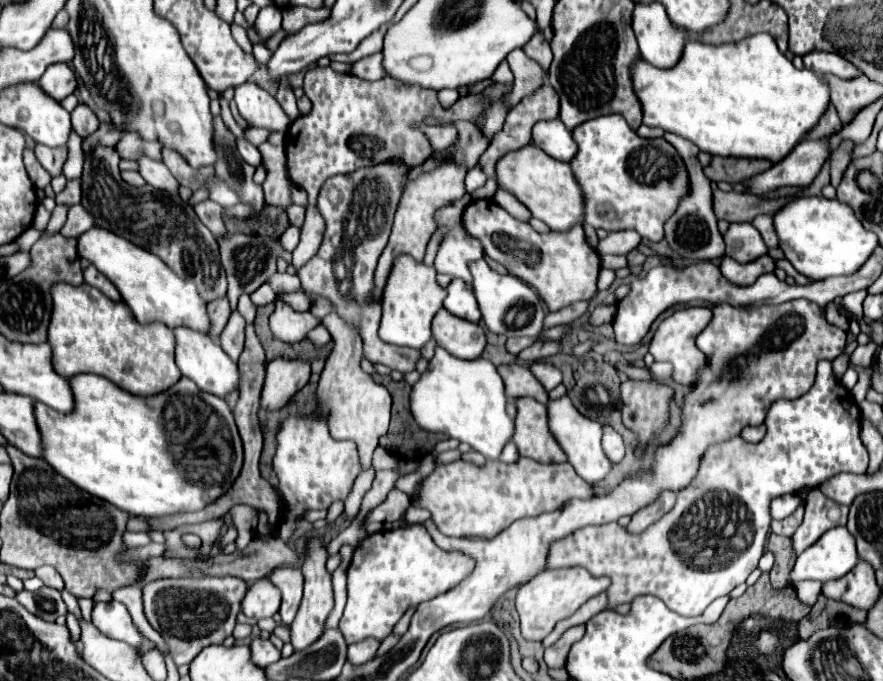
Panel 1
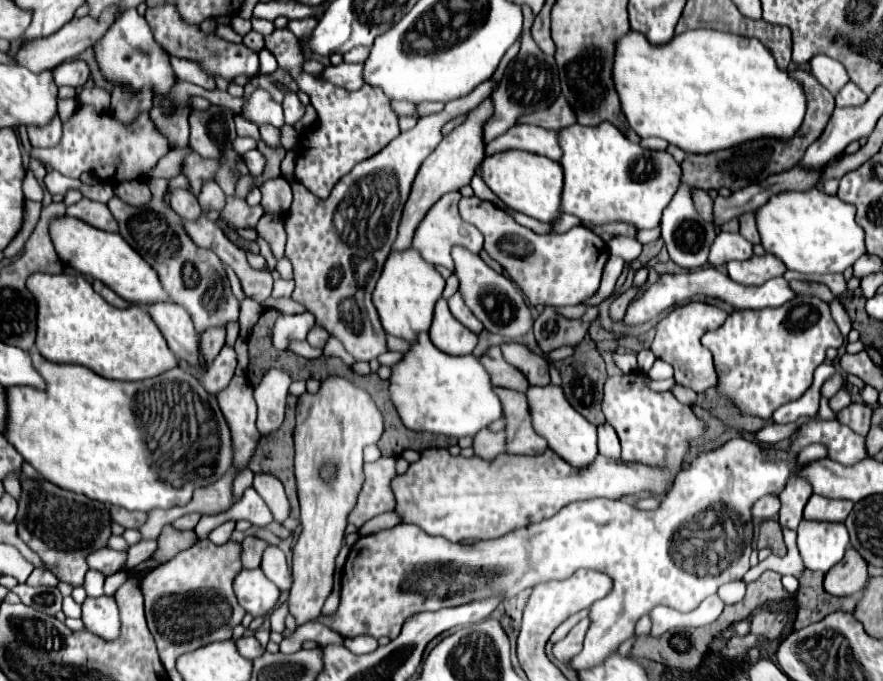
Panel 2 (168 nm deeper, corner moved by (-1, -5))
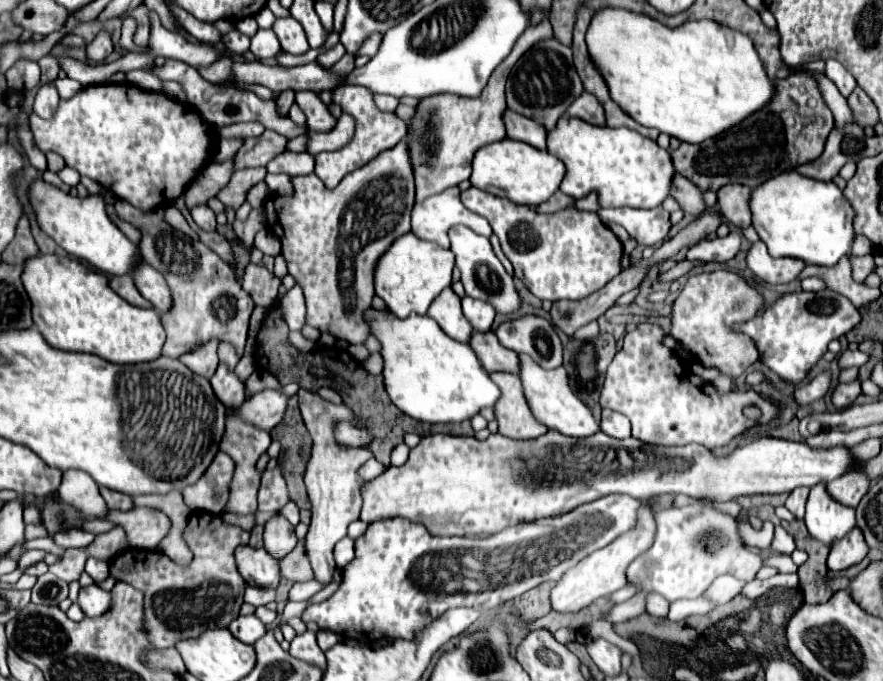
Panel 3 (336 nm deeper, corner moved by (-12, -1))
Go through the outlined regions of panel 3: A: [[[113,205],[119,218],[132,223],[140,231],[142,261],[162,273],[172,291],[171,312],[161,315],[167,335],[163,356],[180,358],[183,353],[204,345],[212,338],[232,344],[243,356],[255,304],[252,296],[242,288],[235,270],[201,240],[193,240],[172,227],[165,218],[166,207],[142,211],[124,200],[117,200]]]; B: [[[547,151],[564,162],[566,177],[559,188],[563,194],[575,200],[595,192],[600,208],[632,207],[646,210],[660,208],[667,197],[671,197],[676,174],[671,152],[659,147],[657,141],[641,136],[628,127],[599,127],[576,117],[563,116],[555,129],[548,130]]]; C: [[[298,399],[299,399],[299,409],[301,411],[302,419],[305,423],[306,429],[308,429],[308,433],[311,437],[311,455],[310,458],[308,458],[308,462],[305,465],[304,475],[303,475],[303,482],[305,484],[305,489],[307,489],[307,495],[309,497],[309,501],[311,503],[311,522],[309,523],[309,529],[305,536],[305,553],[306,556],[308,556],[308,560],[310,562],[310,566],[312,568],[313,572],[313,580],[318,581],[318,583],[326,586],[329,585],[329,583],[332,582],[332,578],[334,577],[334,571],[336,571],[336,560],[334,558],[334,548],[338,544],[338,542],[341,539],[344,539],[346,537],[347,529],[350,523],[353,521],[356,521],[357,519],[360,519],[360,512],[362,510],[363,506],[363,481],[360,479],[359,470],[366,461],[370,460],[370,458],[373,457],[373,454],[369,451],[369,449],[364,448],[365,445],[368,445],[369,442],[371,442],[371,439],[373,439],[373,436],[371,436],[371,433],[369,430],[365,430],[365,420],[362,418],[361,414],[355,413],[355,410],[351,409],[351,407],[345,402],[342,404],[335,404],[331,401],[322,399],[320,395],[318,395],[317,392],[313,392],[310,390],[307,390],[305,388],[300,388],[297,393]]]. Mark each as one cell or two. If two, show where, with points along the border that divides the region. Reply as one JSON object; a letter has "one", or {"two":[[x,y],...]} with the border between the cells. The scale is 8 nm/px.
{"A":"one","B":"one","C":{"two":[[363,429],[348,423],[340,423],[334,431],[336,439],[342,445],[363,448]]}}

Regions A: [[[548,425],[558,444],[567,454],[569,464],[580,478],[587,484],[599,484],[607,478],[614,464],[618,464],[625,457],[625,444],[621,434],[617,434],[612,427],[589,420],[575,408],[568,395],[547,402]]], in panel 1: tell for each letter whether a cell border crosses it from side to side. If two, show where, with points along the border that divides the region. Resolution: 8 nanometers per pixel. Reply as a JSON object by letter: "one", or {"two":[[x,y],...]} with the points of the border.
{"A":{"two":[[603,425],[601,446],[613,464]]}}

